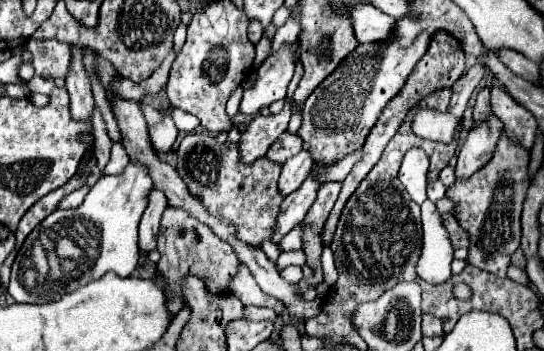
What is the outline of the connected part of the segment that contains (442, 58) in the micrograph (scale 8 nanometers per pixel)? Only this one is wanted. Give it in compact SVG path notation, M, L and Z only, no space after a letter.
M445 30L435 32L435 34L431 36L427 54L417 62L415 70L409 74L409 78L407 78L405 86L401 88L401 92L399 92L395 98L391 98L391 102L383 108L383 112L381 112L381 116L379 116L375 128L371 130L371 134L369 134L369 138L367 138L367 142L365 142L365 146L363 146L363 156L361 156L361 160L353 166L353 170L351 170L351 172L347 174L347 178L343 180L341 194L339 194L339 198L337 198L337 202L335 202L335 206L333 206L331 214L329 214L329 218L327 218L327 226L325 226L325 230L323 230L323 244L325 244L325 246L329 246L331 240L333 240L335 226L337 226L337 222L339 222L339 216L341 216L341 210L343 210L347 198L357 190L357 186L361 184L361 180L363 180L363 178L369 174L369 170L377 164L377 160L381 158L383 148L387 146L387 142L389 142L389 140L395 136L395 132L399 130L399 126L401 126L405 114L419 102L419 98L425 98L427 94L431 94L431 90L439 90L439 88L443 88L443 86L453 86L453 82L463 74L463 68L465 68L465 52L463 52L461 44L457 42L457 38L453 38L453 36L447 34Z

